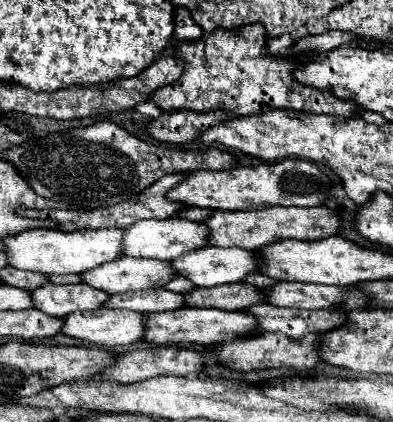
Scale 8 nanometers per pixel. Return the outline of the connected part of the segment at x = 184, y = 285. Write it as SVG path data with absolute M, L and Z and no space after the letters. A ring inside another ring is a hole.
M177 276L169 281L169 283L165 285L165 288L173 292L187 292L196 289L197 286L188 279L182 276Z

